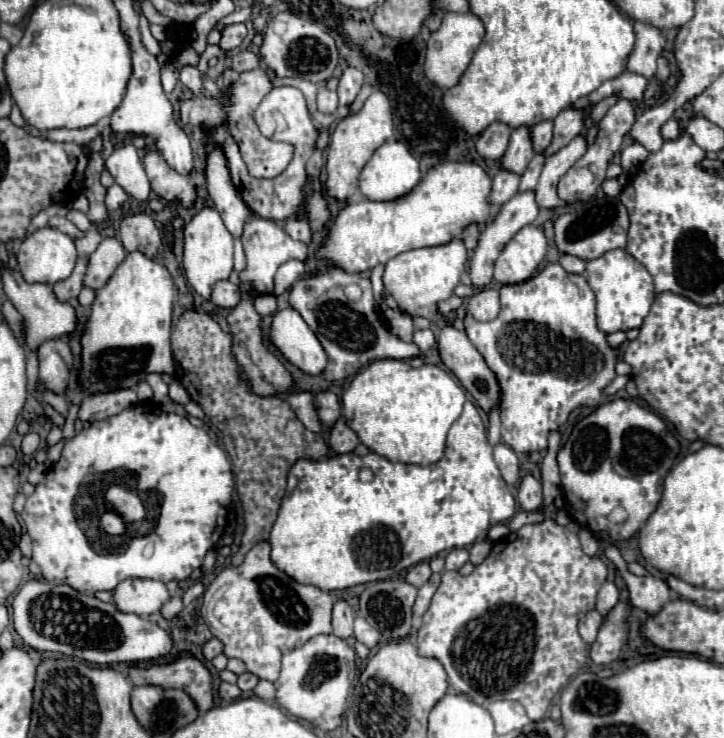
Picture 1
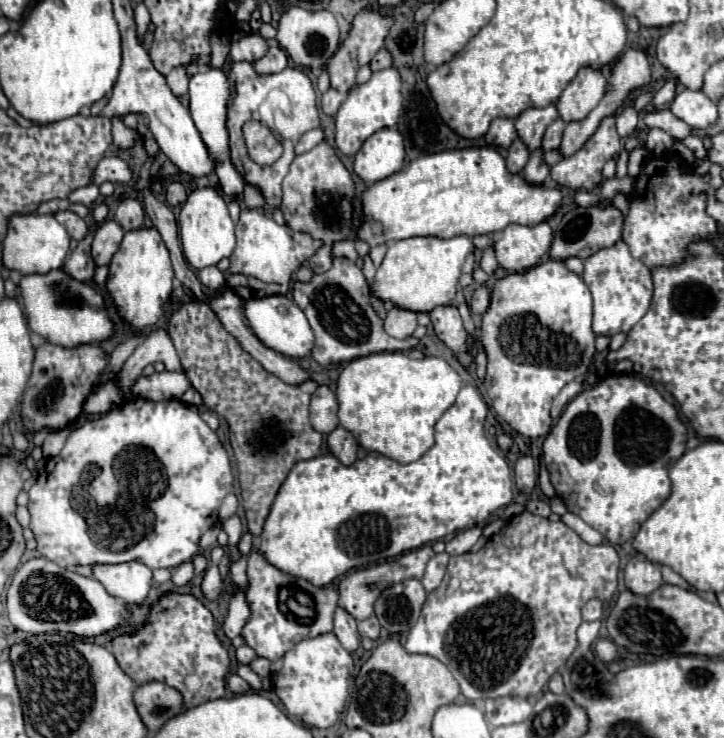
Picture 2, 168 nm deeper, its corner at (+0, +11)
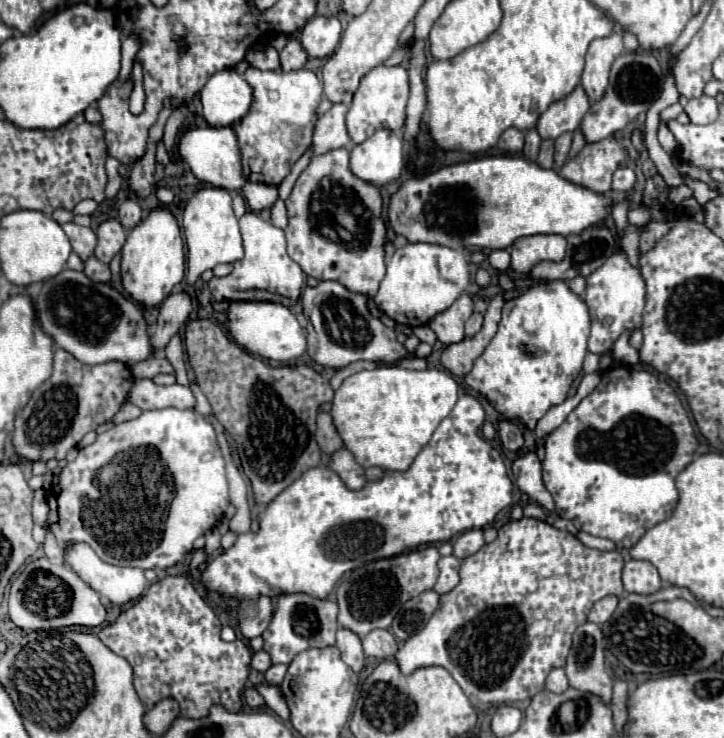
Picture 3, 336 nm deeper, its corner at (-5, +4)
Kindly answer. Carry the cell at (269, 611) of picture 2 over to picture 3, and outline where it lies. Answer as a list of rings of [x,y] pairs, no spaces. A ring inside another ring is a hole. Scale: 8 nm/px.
[[[281,593],[273,599],[275,613],[269,627],[263,631],[263,649],[269,653],[273,663],[289,665],[291,659],[311,647],[329,647],[335,645],[335,633],[339,629],[337,613],[339,607],[331,599],[315,599],[305,593]]]

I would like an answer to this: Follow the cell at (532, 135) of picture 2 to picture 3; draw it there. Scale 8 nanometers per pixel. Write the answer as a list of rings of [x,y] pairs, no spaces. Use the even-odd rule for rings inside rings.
[[[575,87],[571,95],[567,95],[561,101],[555,101],[537,119],[535,129],[539,131],[541,139],[557,139],[567,131],[575,131],[587,111],[589,111],[589,99],[581,87]]]

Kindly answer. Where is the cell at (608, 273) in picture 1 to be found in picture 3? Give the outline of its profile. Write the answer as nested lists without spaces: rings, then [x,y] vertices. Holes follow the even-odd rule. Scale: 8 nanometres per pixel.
[[[623,251],[613,253],[597,271],[587,277],[587,291],[585,303],[591,311],[591,337],[589,337],[589,351],[603,355],[613,347],[621,333],[633,331],[641,327],[643,307],[645,307],[645,283],[641,271],[633,267]]]

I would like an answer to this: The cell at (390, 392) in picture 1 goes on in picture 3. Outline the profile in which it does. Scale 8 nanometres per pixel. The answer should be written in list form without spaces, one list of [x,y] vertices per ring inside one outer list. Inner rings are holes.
[[[378,364],[371,371],[347,377],[335,391],[331,415],[345,447],[361,467],[377,465],[391,471],[407,471],[415,455],[429,443],[437,425],[457,403],[459,385],[449,371],[405,369],[395,364]]]

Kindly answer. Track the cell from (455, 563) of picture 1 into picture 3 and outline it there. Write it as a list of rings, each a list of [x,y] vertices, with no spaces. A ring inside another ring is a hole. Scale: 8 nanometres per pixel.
[[[471,529],[471,531],[461,533],[461,535],[453,541],[453,555],[459,557],[459,559],[463,559],[463,557],[469,557],[469,555],[477,553],[483,545],[485,545],[485,541],[483,541],[483,531],[481,531],[481,529]]]

